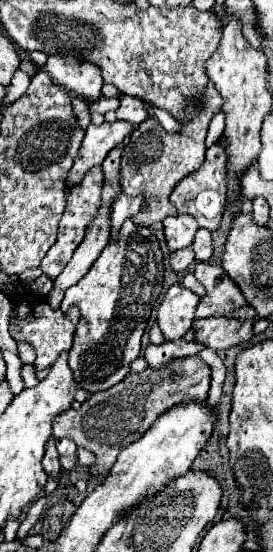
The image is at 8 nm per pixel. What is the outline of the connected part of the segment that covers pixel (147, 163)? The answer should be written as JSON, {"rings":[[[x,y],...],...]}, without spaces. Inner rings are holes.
{"rings":[[[209,81],[203,87],[203,101],[201,101],[201,109],[197,109],[197,113],[193,113],[193,119],[189,121],[179,121],[181,129],[177,133],[167,133],[159,121],[155,119],[145,119],[141,125],[137,125],[131,133],[131,141],[123,151],[121,157],[121,183],[123,183],[123,193],[125,195],[139,195],[143,193],[145,199],[149,201],[149,209],[143,213],[137,213],[133,217],[133,221],[137,225],[157,225],[161,223],[165,217],[177,213],[175,205],[169,201],[169,195],[173,191],[173,187],[189,173],[197,171],[203,163],[205,157],[205,135],[209,129],[209,121],[213,119],[213,115],[223,107],[223,97],[217,91],[215,83]]]}

